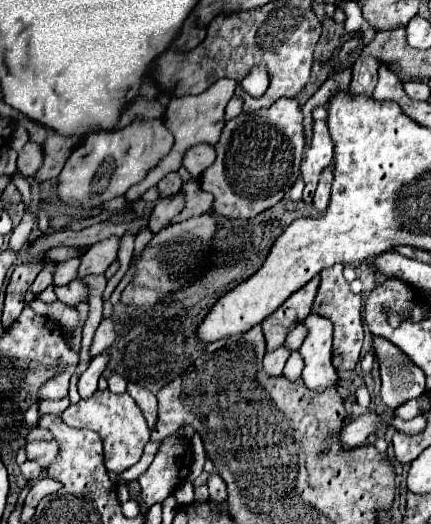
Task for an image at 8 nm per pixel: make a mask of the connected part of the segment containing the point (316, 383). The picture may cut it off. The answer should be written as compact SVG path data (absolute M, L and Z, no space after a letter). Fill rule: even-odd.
M310 314L304 320L308 336L300 346L304 358L302 380L310 390L326 390L340 382L338 370L332 366L332 326L330 320L318 314Z

